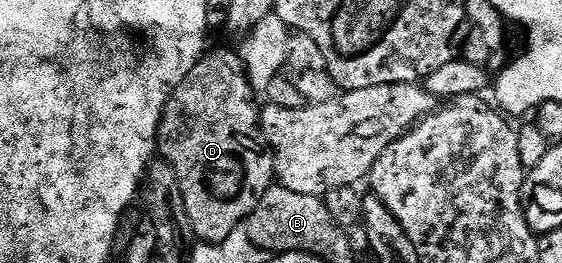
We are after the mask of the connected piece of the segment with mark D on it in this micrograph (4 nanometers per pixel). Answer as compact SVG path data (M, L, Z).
M236 49L212 50L202 54L195 68L187 72L187 80L175 88L157 129L157 150L160 157L175 168L189 217L188 229L192 237L202 243L227 240L227 236L244 223L255 204L259 204L259 200L263 200L265 193L275 184L273 149L261 131L261 110L257 106L259 98L248 80L244 62Z

